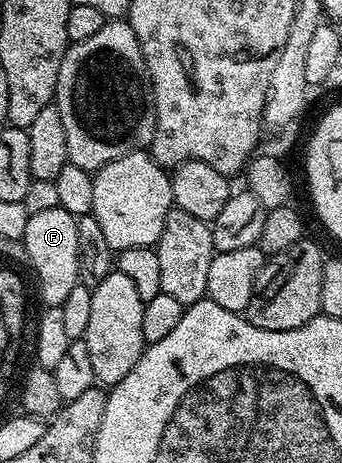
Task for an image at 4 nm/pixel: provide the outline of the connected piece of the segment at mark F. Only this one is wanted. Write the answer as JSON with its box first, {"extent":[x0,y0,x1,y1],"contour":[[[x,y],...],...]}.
{"extent":[22,208,79,307],"contour":[[[61,208],[32,213],[22,242],[27,252],[27,261],[35,268],[35,277],[39,280],[39,293],[44,301],[42,304],[47,307],[63,305],[69,291],[73,291],[73,287],[79,284],[77,223],[74,215]]]}

